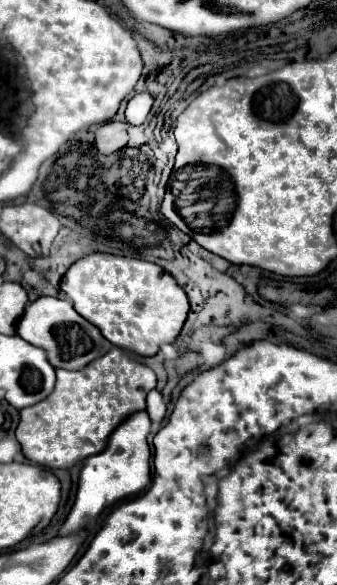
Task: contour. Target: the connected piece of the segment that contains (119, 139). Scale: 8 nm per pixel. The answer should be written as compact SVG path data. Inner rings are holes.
M107 122L95 132L95 146L101 154L113 154L127 144L127 124Z

